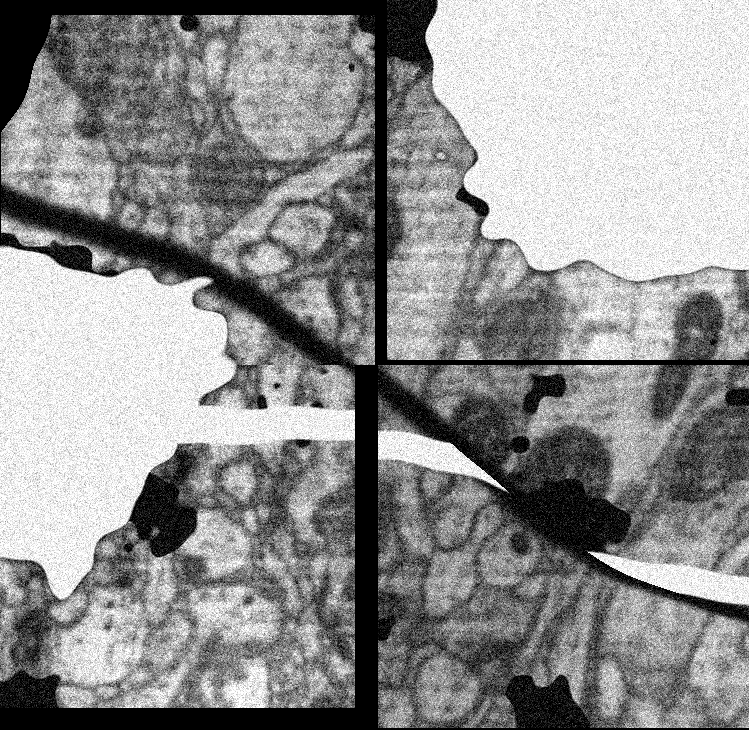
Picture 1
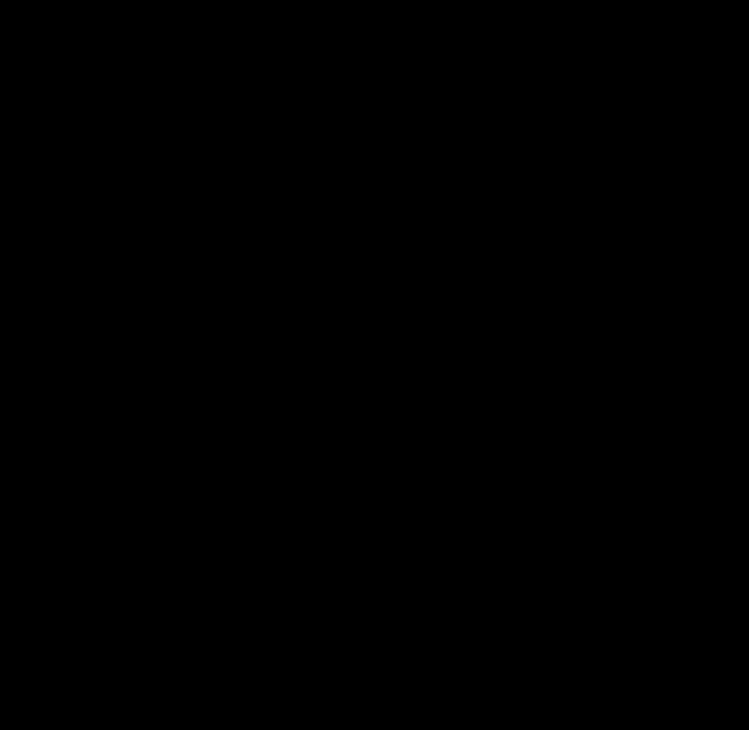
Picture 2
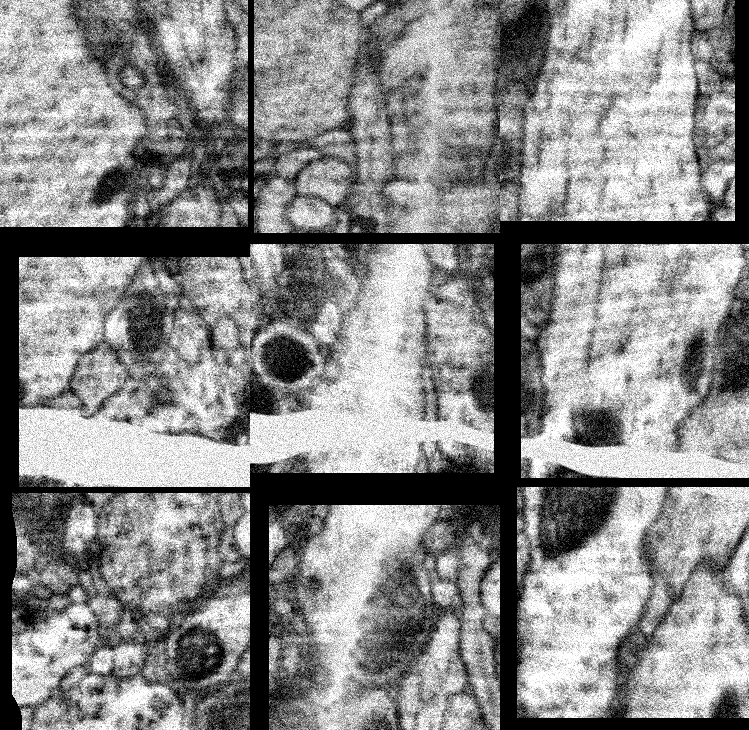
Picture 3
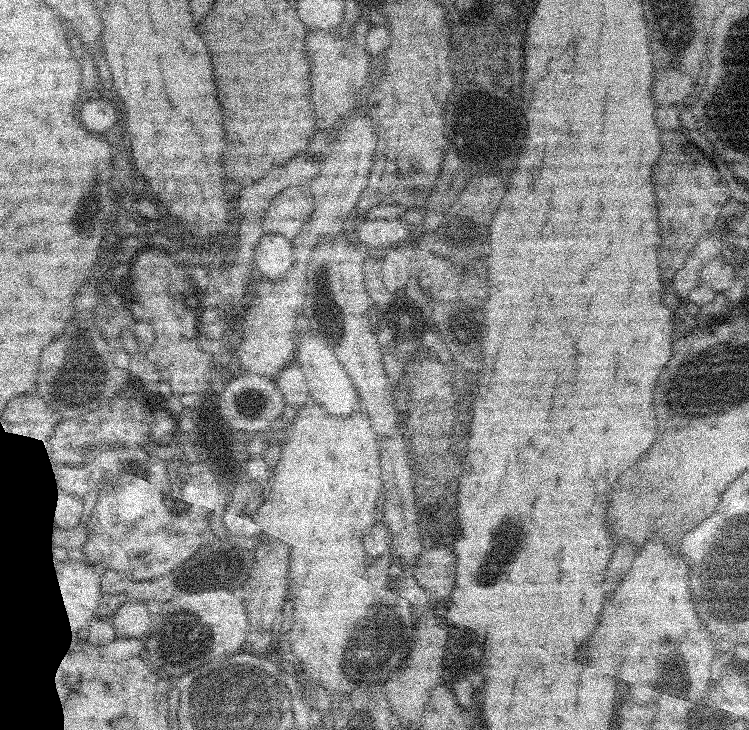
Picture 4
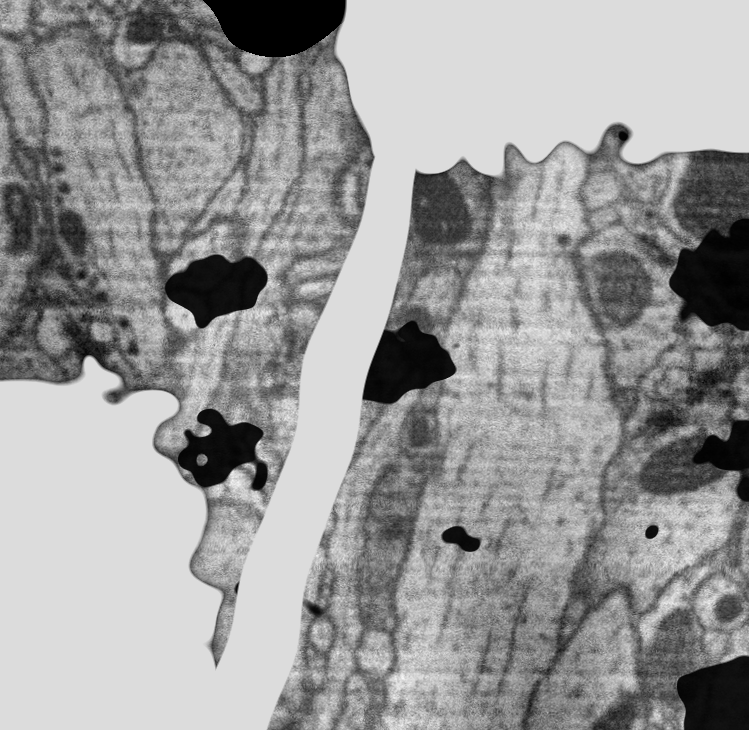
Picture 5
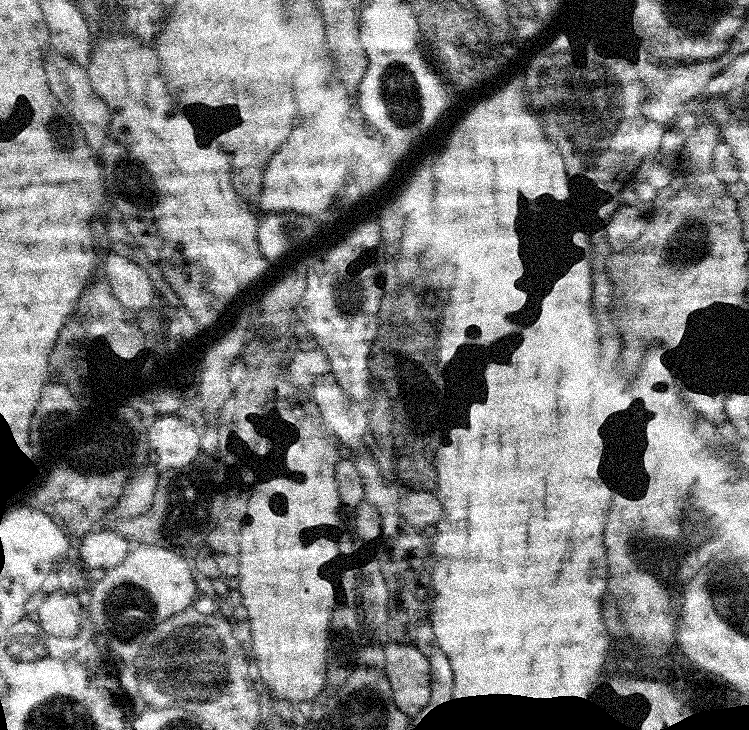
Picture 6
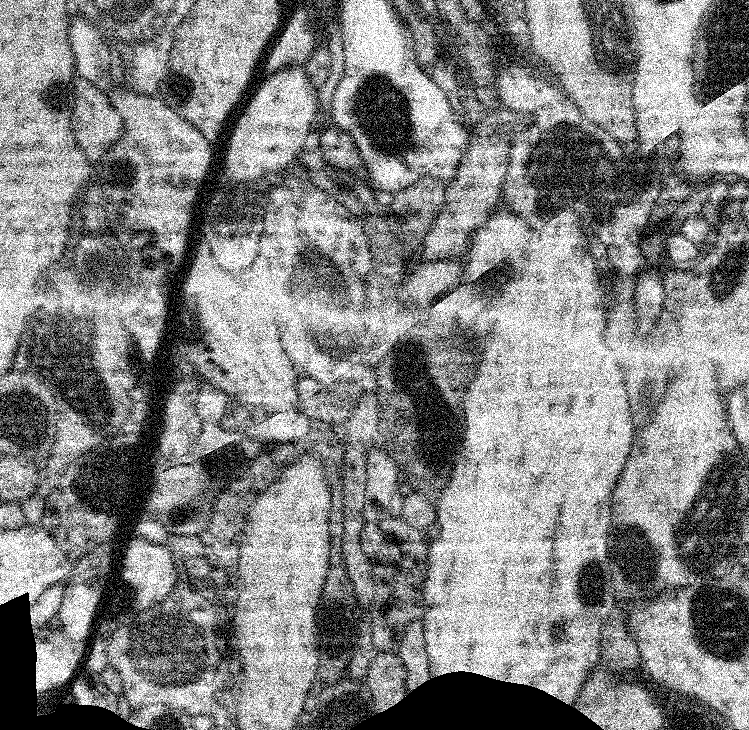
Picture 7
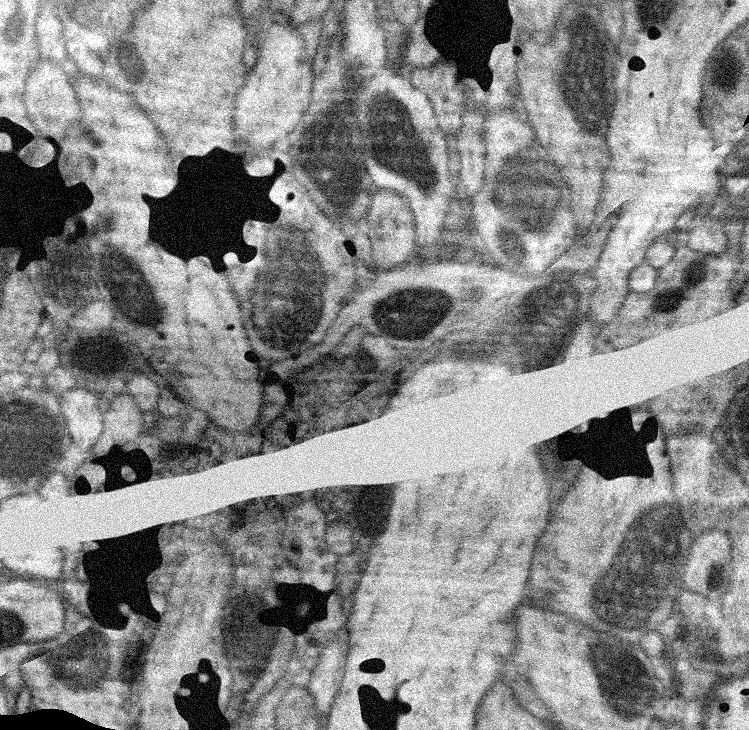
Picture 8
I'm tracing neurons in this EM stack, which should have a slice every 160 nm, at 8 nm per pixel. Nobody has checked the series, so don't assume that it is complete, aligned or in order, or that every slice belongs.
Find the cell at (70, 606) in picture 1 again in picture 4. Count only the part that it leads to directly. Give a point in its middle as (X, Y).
(133, 620)

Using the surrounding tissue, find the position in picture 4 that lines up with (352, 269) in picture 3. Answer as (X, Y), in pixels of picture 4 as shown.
(318, 310)

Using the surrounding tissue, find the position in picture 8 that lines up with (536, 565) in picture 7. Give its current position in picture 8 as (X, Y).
(453, 597)

